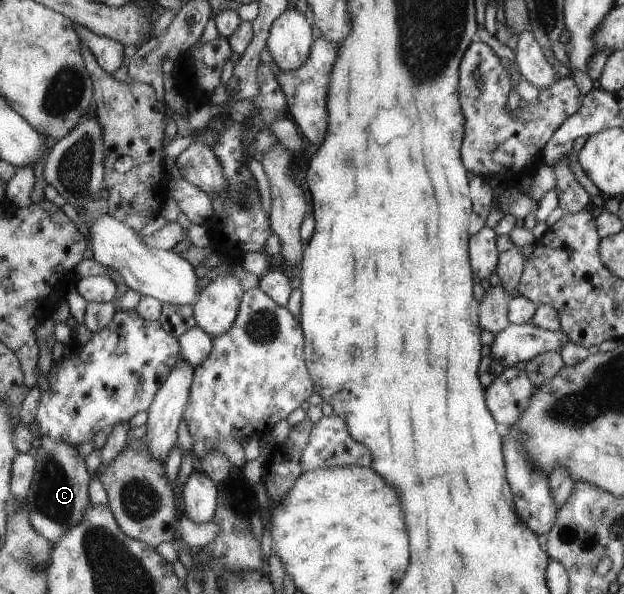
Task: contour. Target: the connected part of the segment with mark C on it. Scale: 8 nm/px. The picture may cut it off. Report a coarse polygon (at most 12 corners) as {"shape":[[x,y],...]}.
{"shape":[[48,436],[26,497],[39,534],[57,542],[88,505],[76,447]]}

